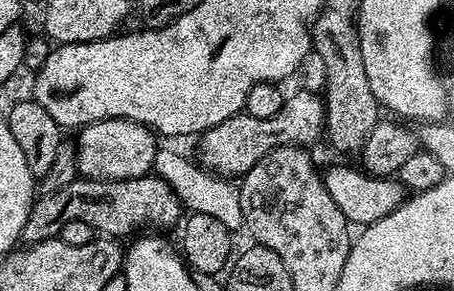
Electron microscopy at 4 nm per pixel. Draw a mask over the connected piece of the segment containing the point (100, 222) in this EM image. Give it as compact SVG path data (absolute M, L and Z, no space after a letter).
M80 176L72 184L68 184L68 188L60 188L60 192L35 197L34 205L28 212L28 220L24 220L21 241L29 244L57 238L60 228L64 228L64 224L72 220L84 220L84 224L88 224L95 235L118 240L121 239L121 234L133 235L138 232L133 230L138 230L141 226L159 226L162 230L169 226L177 227L183 214L182 202L163 178L147 176L105 182Z

